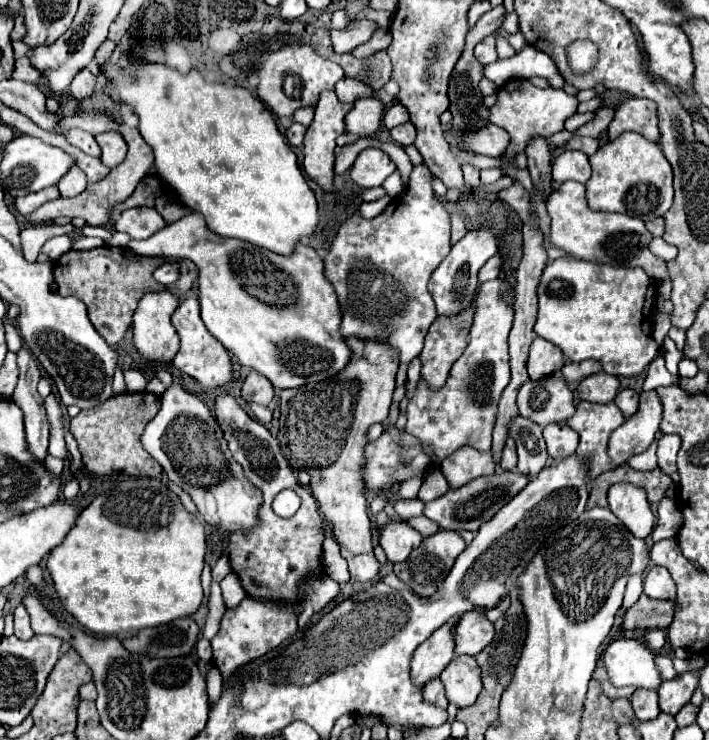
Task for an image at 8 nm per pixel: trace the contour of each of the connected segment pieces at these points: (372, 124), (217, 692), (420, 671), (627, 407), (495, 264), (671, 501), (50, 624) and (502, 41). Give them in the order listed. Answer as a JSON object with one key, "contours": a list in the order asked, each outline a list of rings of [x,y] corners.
{"contours":[[[[375,94],[357,98],[353,108],[345,116],[345,132],[355,134],[357,138],[375,136],[375,132],[381,126],[383,112],[385,112],[385,104]]],[[[213,666],[207,673],[206,685],[209,703],[212,704],[219,699],[223,690],[223,679],[220,671],[215,666]]],[[[447,622],[429,640],[425,640],[411,660],[411,676],[417,686],[423,686],[425,680],[437,678],[445,666],[453,660],[455,654],[455,640],[453,640],[455,622]]],[[[625,388],[625,390],[621,390],[617,394],[615,404],[619,406],[619,410],[623,412],[625,418],[631,418],[639,408],[639,394],[635,390],[631,390],[631,388]]],[[[495,254],[493,260],[487,260],[485,266],[479,270],[479,282],[487,282],[487,280],[495,280],[501,274],[501,256]]],[[[663,498],[657,504],[657,522],[653,528],[653,542],[659,542],[663,538],[675,538],[681,528],[681,512],[677,508],[675,498]]],[[[27,594],[23,598],[23,604],[31,616],[31,626],[35,634],[55,634],[57,638],[61,638],[63,644],[71,644],[71,632],[61,622],[57,622],[57,618],[49,614],[33,594]]],[[[496,32],[494,33],[496,39],[496,50],[499,59],[507,59],[512,57],[516,52],[509,44],[508,40]]]]}

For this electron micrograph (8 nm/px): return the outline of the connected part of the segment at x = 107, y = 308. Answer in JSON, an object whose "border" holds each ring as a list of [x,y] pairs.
{"border":[[[101,246],[87,252],[69,250],[63,254],[53,268],[55,282],[57,282],[57,294],[61,296],[77,296],[85,302],[89,320],[95,326],[95,330],[105,338],[109,346],[115,346],[125,332],[131,326],[131,316],[137,308],[137,302],[147,292],[161,292],[169,290],[177,296],[183,296],[197,278],[197,268],[191,260],[179,260],[179,280],[171,286],[163,286],[153,278],[153,270],[161,266],[163,258],[141,258],[133,256],[127,248],[113,248],[113,246]]]}

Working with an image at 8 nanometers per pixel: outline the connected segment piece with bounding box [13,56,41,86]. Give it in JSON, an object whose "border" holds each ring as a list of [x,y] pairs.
{"border":[[[25,56],[25,58],[21,58],[21,60],[15,60],[13,78],[21,78],[21,80],[25,80],[25,82],[33,82],[33,84],[41,86],[41,74],[29,64],[29,56]]]}

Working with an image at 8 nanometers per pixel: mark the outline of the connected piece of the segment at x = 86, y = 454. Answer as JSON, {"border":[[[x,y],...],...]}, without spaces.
{"border":[[[125,392],[111,396],[95,408],[81,410],[75,418],[71,418],[69,430],[79,444],[85,470],[91,476],[111,476],[113,472],[123,472],[129,476],[159,476],[163,472],[161,464],[157,464],[139,442],[145,424],[159,412],[159,408],[161,400],[155,394]]]}

